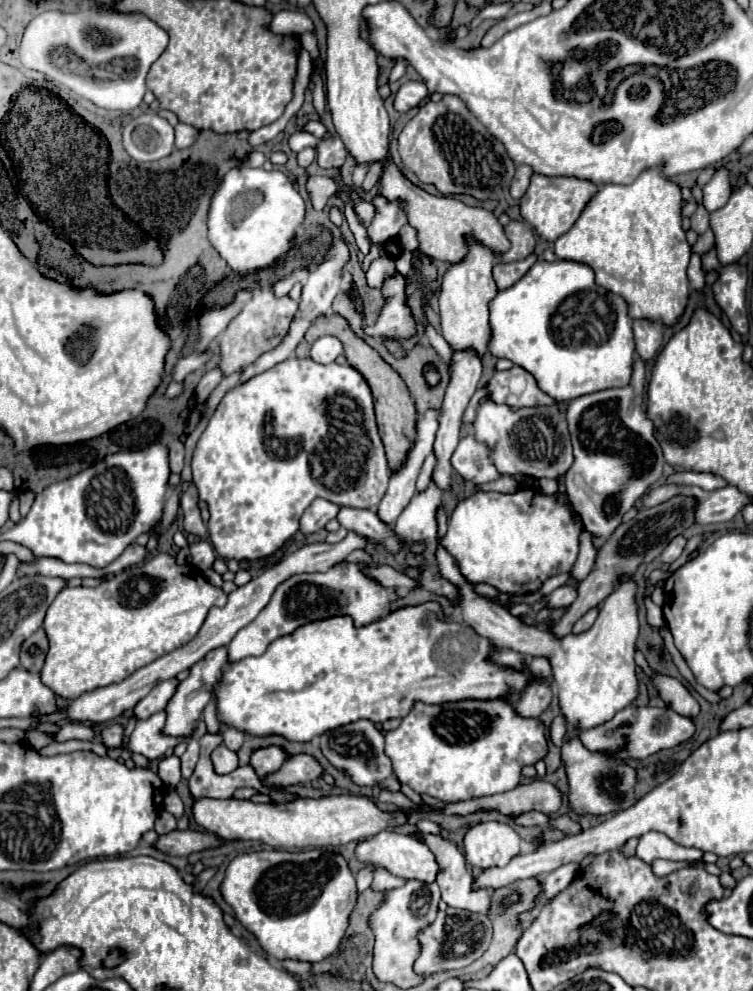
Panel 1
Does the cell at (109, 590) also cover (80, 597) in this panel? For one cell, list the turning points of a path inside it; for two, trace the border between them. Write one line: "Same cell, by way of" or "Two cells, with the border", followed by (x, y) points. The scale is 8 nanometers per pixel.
Same cell, by way of (94, 595)

